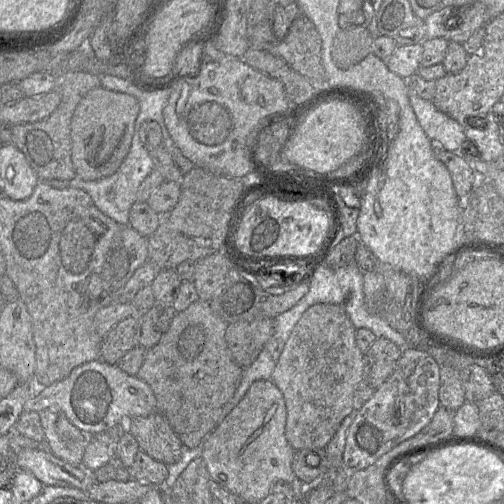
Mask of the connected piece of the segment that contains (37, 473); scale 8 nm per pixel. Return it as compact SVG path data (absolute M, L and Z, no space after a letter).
M47 448L23 449L16 456L19 470L31 472L44 486L74 487L86 491L97 482L94 471L71 465L51 454Z

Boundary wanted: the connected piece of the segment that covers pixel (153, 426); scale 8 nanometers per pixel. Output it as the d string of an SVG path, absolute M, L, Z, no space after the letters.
M157 410L148 416L128 420L124 432L133 435L139 449L156 461L169 466L181 457L181 440L166 416Z

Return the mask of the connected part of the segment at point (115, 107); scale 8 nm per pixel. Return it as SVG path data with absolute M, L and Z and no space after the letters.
M102 86L85 94L71 121L71 160L79 178L96 180L113 174L119 168L131 147L139 111L138 100L130 94Z

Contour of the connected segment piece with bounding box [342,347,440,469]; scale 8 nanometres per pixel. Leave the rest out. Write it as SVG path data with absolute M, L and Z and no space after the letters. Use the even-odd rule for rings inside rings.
M403 349L392 375L375 390L374 395L356 412L346 433L342 467L360 469L374 463L385 453L419 433L432 420L440 407L440 366L423 350ZM362 424L373 425L380 432L380 446L375 453L361 449L356 434Z

